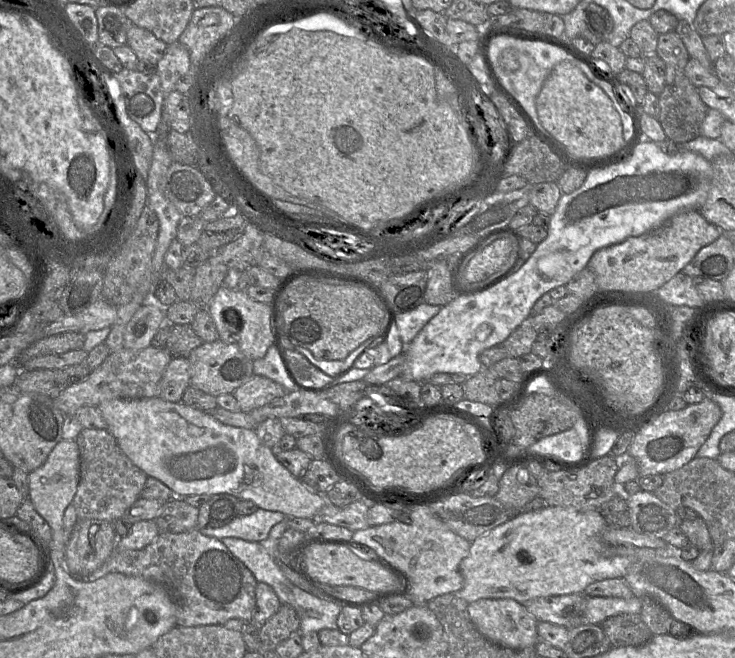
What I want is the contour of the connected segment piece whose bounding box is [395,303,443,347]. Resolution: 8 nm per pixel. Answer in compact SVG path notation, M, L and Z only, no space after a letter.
M423 303L412 310L397 313L395 322L405 347L409 345L428 322L440 312L442 307L443 306Z

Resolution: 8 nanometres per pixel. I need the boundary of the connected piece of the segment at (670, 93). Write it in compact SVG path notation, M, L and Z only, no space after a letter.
M672 31L658 36L656 55L663 60L666 66L666 84L659 95L658 120L668 139L677 144L692 141L701 136L701 127L709 108L701 99L698 88L685 75L685 66L690 59L688 52L681 38Z

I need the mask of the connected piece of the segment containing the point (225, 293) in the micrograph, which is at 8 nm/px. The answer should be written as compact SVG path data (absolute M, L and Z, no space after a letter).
M221 286L207 306L221 341L236 344L251 360L263 358L272 346L270 306L251 298L246 291Z

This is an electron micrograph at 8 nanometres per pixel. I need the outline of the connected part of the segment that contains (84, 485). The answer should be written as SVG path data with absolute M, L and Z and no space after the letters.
M82 429L75 440L80 453L80 478L72 503L78 520L114 522L140 497L148 476L122 452L107 429Z

